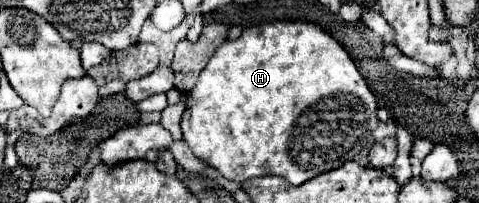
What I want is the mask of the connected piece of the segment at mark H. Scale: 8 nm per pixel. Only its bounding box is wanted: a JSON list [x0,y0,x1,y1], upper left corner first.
[182,21,378,185]

